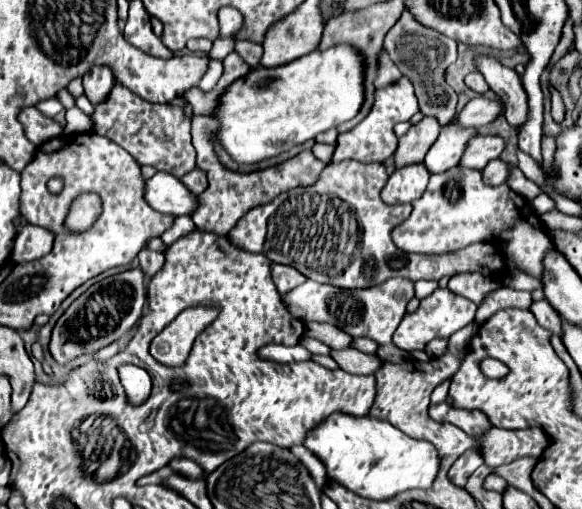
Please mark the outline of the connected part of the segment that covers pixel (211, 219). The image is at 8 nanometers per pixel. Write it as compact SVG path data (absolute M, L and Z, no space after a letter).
M193 116L191 123L192 144L197 150L197 168L203 170L209 180L207 190L197 196L197 208L193 210L191 218L199 230L205 230L205 232L211 232L217 236L225 236L249 208L267 204L279 192L287 192L287 190L293 190L299 186L313 184L315 180L319 180L319 174L327 166L325 162L315 158L315 154L311 150L303 150L295 158L291 158L279 166L267 168L267 170L259 170L259 172L251 172L251 174L231 172L231 170L223 168L215 156L213 134L218 128L217 121L211 117Z

